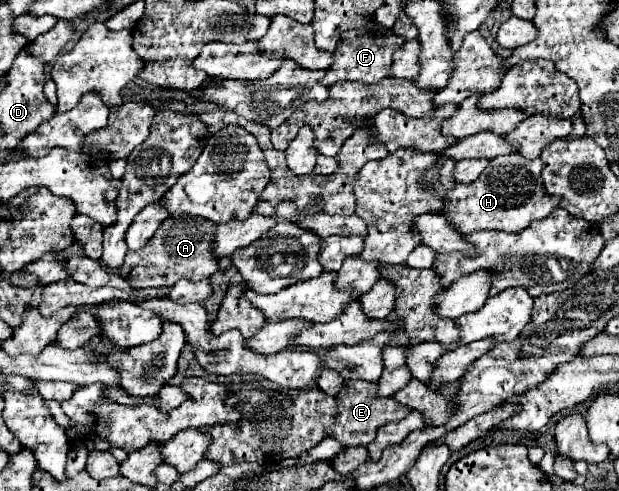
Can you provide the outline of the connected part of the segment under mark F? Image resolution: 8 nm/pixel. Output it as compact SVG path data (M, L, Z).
M380 28L380 32L376 32L376 34L368 32L368 30L348 30L338 40L338 46L334 50L334 62L326 70L326 76L322 78L322 84L324 86L332 86L332 84L336 84L340 80L374 84L374 82L378 82L378 80L382 80L382 78L386 78L390 74L392 54L402 44L404 44L404 38L392 34L392 30L382 30Z

